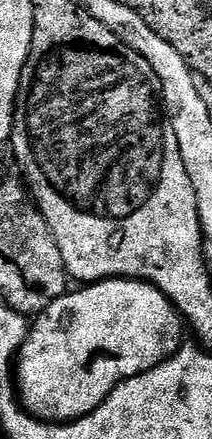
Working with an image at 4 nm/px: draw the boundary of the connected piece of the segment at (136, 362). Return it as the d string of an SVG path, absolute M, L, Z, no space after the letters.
M111 277L108 281L96 281L79 289L82 289L79 293L66 292L33 318L16 361L17 376L19 373L27 377L22 389L20 385L25 408L35 417L51 423L79 421L88 416L108 399L116 386L173 357L184 344L183 318L169 297L149 281Z

